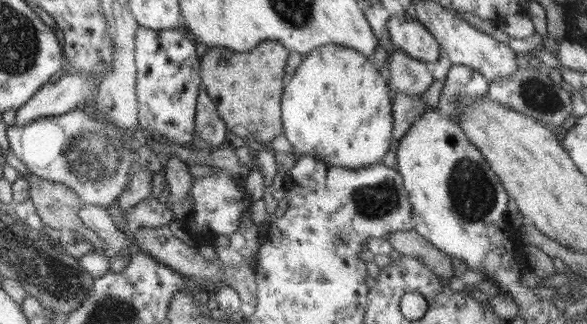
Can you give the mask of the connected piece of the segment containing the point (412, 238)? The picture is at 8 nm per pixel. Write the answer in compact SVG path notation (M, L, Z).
M415 229L388 232L386 239L390 246L401 255L414 256L440 276L444 282L449 282L454 276L450 256L417 234Z

